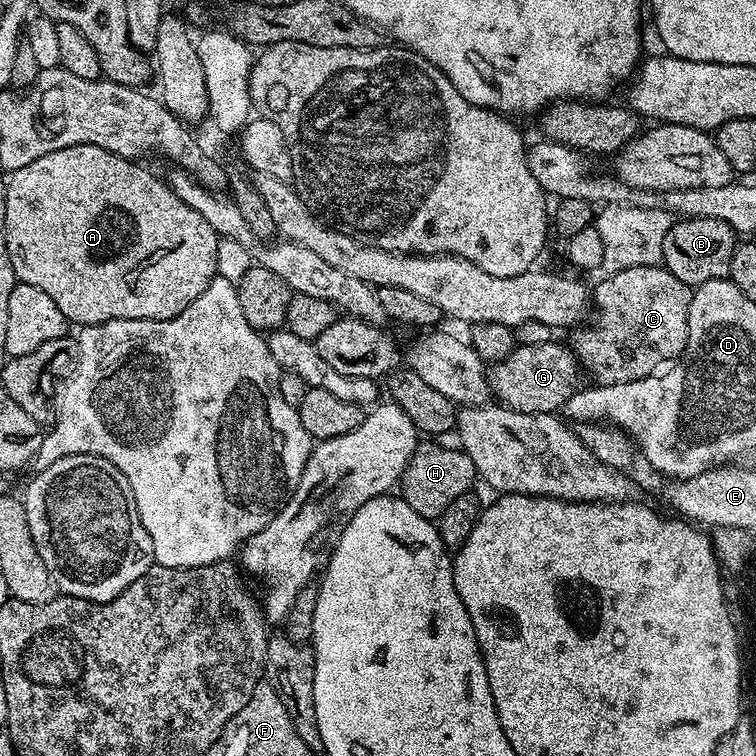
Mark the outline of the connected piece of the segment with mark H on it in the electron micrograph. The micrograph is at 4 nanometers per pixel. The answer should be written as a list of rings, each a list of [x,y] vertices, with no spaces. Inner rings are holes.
[[[417,443],[412,449],[412,456],[400,478],[398,485],[399,495],[418,514],[427,520],[435,521],[454,502],[454,498],[465,495],[472,483],[477,483],[476,467],[474,462],[459,447],[447,448],[444,444]]]

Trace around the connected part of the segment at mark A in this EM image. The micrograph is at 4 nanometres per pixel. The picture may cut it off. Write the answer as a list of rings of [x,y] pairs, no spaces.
[[[79,144],[47,152],[42,154],[42,158],[34,158],[30,166],[22,166],[22,170],[11,173],[3,185],[6,190],[6,226],[2,231],[6,234],[6,254],[10,254],[10,266],[14,266],[16,279],[21,284],[38,286],[38,290],[50,294],[58,310],[62,310],[62,314],[73,325],[104,324],[107,320],[169,320],[182,314],[182,310],[186,310],[186,306],[190,306],[190,302],[194,302],[194,298],[198,298],[198,294],[202,294],[202,290],[206,290],[206,286],[210,286],[212,279],[217,276],[221,237],[217,236],[210,222],[198,214],[198,210],[190,210],[190,206],[186,206],[186,202],[182,202],[182,198],[178,198],[178,194],[174,194],[174,190],[161,177],[159,180],[142,165],[110,150],[102,150],[102,146]]]

